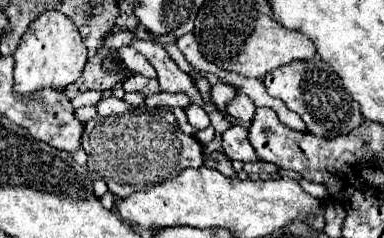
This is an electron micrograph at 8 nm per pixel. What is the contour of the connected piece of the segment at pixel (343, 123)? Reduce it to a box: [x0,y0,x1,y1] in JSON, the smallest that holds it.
[265,60,363,138]

